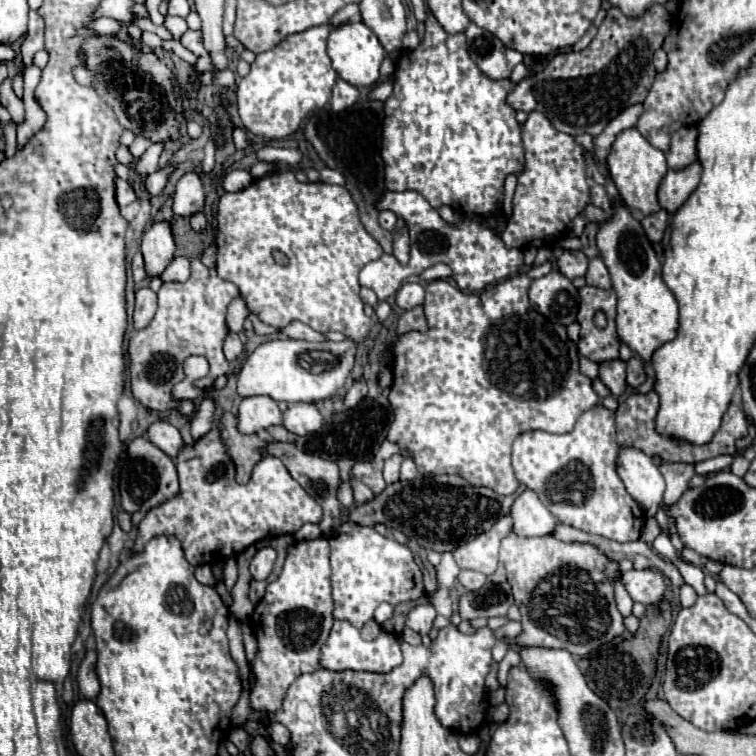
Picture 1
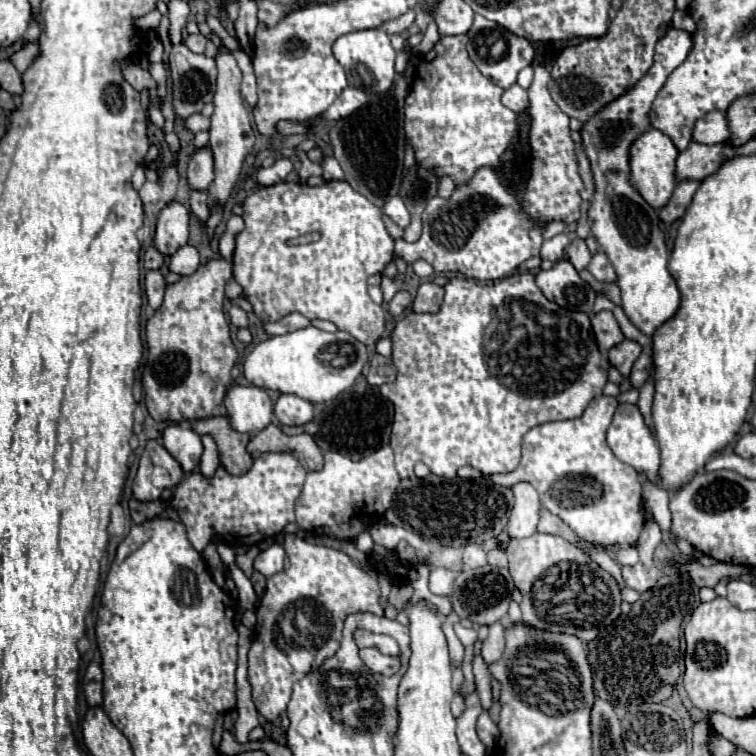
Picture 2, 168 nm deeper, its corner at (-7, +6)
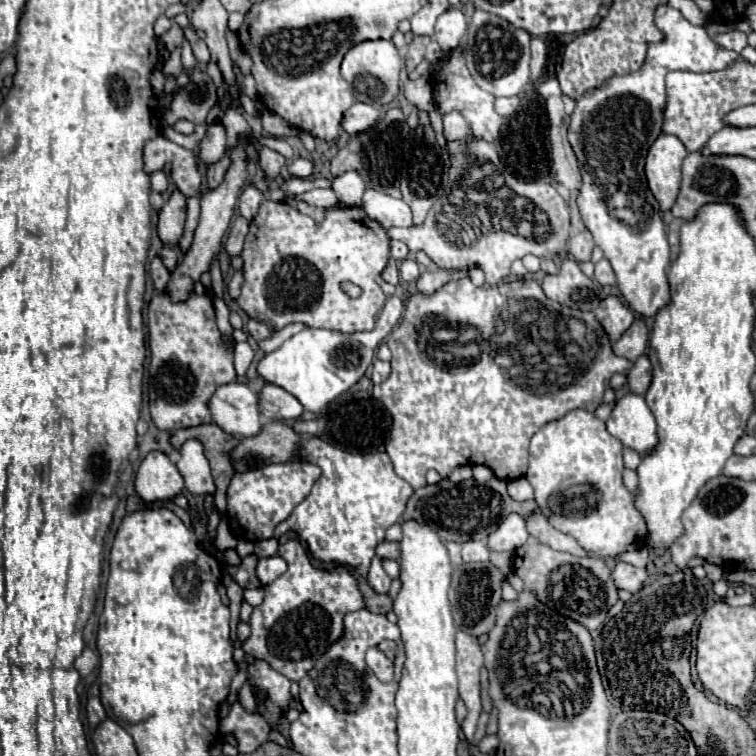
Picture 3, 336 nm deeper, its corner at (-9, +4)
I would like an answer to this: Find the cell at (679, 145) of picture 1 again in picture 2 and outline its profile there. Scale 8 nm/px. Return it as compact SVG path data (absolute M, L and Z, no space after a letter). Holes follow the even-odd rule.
M711 111L701 117L693 127L693 141L697 143L721 143L729 137L725 111Z

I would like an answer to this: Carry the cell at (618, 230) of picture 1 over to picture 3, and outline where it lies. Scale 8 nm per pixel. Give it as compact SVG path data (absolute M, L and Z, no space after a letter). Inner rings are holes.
M659 5L655 9L655 25L663 33L663 41L651 43L647 47L647 59L641 69L635 73L611 77L611 81L605 81L599 89L591 89L583 93L583 97L575 103L575 111L569 121L569 143L579 159L583 185L577 197L577 207L581 213L581 219L585 227L593 233L597 247L603 251L605 259L611 263L617 285L623 295L623 299L629 303L629 307L635 313L641 313L641 317L653 317L661 307L669 303L669 283L667 283L667 265L669 265L669 243L665 235L665 225L659 215L659 203L653 197L653 193L647 187L645 179L645 157L653 141L663 133L663 109L667 103L665 93L665 75L669 71L695 71L695 73L707 73L707 71L721 71L725 67L731 67L735 61L739 61L739 55L735 51L723 49L715 45L713 37L709 37L705 27L691 25L679 9L673 9L669 5Z

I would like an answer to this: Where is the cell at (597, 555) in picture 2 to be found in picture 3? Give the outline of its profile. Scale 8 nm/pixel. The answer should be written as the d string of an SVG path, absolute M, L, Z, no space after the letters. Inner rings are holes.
M533 511L531 515L525 517L525 525L527 525L527 531L529 535L533 535L535 539L539 539L541 543L549 545L551 549L557 549L557 551L567 551L567 553L573 553L573 555L579 555L583 557L585 551L577 545L577 541L569 535L563 535L559 531L555 531L547 517L543 517L539 511Z

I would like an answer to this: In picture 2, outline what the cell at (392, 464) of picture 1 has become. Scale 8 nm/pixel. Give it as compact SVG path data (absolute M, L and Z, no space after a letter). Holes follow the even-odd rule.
M521 271L517 275L497 279L493 283L477 283L477 281L467 281L453 277L445 285L445 299L439 307L437 315L427 315L427 313L407 313L405 319L401 319L393 333L393 363L397 367L397 379L393 383L381 385L383 397L387 397L393 403L393 431L391 431L391 447L395 451L395 469L401 479L413 475L413 465L417 461L423 461L431 473L439 477L453 479L459 467L471 465L473 469L481 471L483 475L493 475L493 473L509 473L517 467L519 457L521 457L521 437L535 425L547 423L547 421L565 421L565 419L577 419L585 413L585 407L601 395L601 389L607 383L607 371L609 371L609 361L599 353L589 317L579 311L569 311L559 307L557 303L551 303L545 299L541 289L535 285L535 275L529 271Z

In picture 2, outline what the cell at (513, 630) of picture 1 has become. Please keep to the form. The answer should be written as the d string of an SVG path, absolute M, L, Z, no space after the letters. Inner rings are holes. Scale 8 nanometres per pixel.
M497 621L489 627L489 637L483 641L481 647L481 657L487 663L497 663L505 651L505 623Z

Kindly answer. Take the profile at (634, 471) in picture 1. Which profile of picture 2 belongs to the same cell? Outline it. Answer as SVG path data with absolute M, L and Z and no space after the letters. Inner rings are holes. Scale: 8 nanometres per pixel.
M619 403L617 413L613 417L613 423L611 423L609 431L607 431L607 443L609 443L611 451L617 455L617 459L621 459L623 463L631 465L635 471L639 471L641 475L645 475L647 481L651 481L651 483L657 483L659 481L661 451L657 447L655 437L649 431L649 427L643 423L643 417L641 417L637 405Z

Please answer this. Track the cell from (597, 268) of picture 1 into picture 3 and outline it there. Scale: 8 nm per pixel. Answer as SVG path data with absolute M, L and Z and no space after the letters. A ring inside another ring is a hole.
M601 259L595 265L595 279L601 285L615 285L615 273L613 273L613 267L611 267L611 263L607 259Z

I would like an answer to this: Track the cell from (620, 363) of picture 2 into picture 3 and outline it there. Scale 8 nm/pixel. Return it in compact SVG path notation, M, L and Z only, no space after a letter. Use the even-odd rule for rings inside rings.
M635 319L633 325L621 335L619 341L613 343L613 353L619 357L625 357L629 361L635 361L639 355L645 353L649 341L649 329L643 319Z

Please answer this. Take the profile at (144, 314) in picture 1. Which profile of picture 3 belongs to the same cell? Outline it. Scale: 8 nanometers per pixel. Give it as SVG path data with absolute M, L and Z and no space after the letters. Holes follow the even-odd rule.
M155 257L149 265L149 273L151 273L151 279L153 279L153 285L157 291L165 291L165 285L169 281L169 271L167 267L161 263L159 257Z

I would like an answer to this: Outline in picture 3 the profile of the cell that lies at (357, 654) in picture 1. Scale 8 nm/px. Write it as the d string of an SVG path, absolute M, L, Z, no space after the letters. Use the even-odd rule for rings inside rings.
M369 649L367 651L367 667L375 673L375 677L383 683L393 681L393 661L387 659L387 655L381 649Z

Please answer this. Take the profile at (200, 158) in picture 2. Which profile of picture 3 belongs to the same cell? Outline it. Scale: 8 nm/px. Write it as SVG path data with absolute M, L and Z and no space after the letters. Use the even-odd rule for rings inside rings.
M211 123L207 127L207 135L201 141L201 151L199 157L205 163L215 163L219 161L227 151L227 135L225 135L225 125L223 123Z

